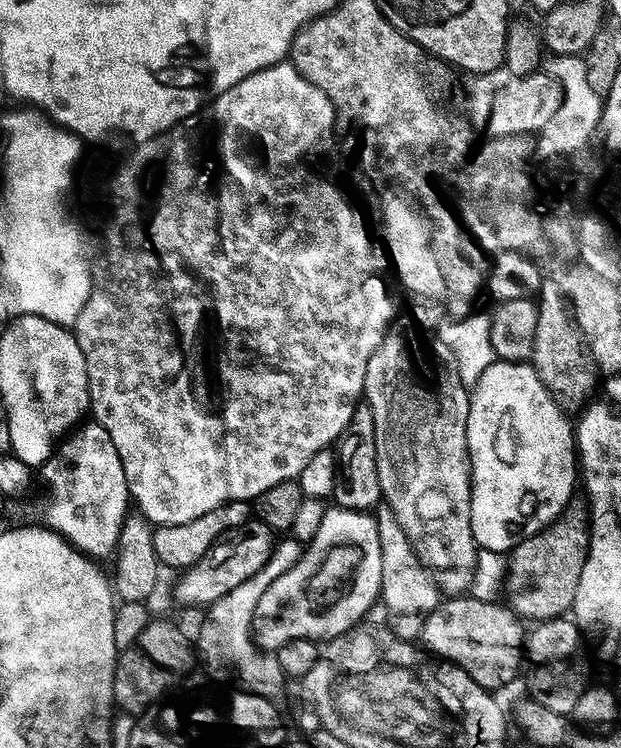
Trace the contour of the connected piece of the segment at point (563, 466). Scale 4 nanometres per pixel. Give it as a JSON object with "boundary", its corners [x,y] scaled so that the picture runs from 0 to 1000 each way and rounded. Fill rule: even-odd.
{"boundary":[[[799,481],[770,505],[757,524],[757,553],[750,570],[754,599],[763,599],[767,610],[754,610],[760,640],[757,660],[757,703],[760,718],[773,733],[816,741],[829,727],[839,727],[860,713],[871,711],[882,701],[907,687],[923,667],[921,651],[931,647],[931,611],[924,567],[900,545],[895,535],[879,521],[855,485],[823,487]],[[844,652],[844,676],[831,676]],[[805,660],[818,660],[815,684],[805,682]]]}

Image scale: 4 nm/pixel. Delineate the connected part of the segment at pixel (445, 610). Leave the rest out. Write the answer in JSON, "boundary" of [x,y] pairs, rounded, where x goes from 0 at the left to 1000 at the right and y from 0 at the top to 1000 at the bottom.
{"boundary":[[[758,794],[717,801],[683,828],[675,854],[683,856],[681,865],[697,878],[736,888],[770,917],[787,922],[812,920],[836,898],[839,902],[847,840],[839,825],[804,807],[768,802]]]}

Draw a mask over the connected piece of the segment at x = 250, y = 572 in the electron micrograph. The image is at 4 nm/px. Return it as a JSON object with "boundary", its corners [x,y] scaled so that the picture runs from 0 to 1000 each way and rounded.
{"boundary":[[[401,695],[390,705],[367,710],[348,722],[345,730],[319,751],[288,769],[291,771],[285,775],[277,791],[282,802],[293,810],[327,810],[329,813],[357,801],[380,783],[415,766],[427,755],[441,731],[438,717],[441,717],[440,707],[414,695]]]}

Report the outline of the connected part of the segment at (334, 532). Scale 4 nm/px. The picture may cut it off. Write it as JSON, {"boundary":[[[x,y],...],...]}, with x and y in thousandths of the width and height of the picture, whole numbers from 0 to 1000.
{"boundary":[[[523,678],[512,711],[493,727],[477,754],[443,773],[409,811],[404,853],[414,868],[446,869],[473,854],[527,858],[544,848],[562,845],[588,828],[586,824],[612,801],[615,778],[615,730],[609,725],[604,689],[591,683]]]}

